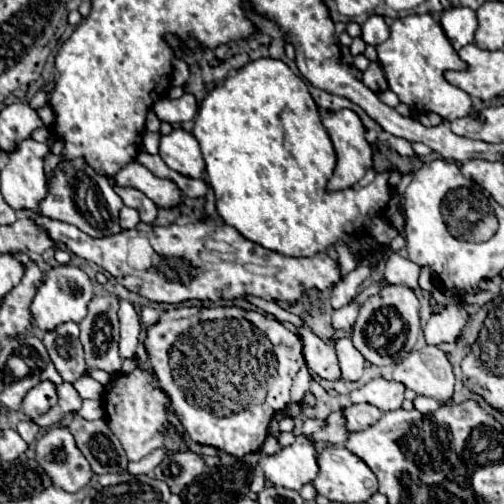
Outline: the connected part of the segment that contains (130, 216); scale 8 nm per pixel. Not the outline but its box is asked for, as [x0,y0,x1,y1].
[120,206,140,230]

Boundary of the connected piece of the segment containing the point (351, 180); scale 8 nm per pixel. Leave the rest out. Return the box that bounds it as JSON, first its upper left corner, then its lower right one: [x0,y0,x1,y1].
[322,108,372,192]

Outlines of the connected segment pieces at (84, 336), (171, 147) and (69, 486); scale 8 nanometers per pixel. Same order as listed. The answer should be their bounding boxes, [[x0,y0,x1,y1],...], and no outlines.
[[80,296,122,376],[158,128,206,178],[36,426,92,492]]

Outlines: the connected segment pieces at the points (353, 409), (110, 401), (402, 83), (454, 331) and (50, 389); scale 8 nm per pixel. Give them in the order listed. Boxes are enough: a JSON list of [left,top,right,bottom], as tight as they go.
[[344,404,382,432],[104,368,168,460],[376,14,470,122],[424,304,468,346],[22,382,58,420]]

